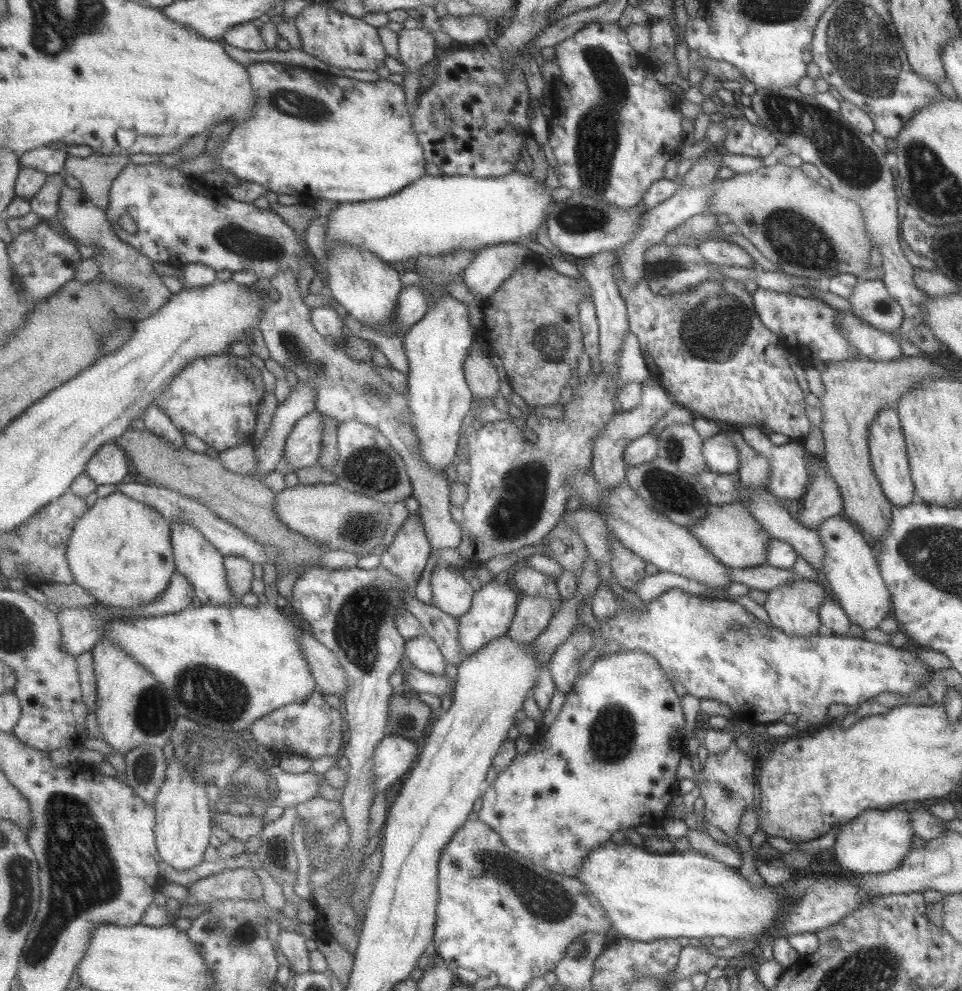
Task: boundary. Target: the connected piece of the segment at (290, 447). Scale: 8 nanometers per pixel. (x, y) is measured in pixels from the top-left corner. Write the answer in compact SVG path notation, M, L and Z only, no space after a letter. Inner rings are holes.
M317 410L297 421L286 442L285 460L289 472L294 473L303 467L320 464L324 422L326 422L324 414Z

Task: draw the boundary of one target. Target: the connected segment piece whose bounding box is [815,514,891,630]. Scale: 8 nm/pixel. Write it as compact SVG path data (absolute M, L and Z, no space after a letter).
M842 514L830 516L815 528L819 533L820 541L824 546L824 568L825 578L823 583L831 593L839 607L848 616L853 624L864 629L877 628L879 622L890 616L889 594L886 584L880 575L875 549L871 549L862 532L851 524Z

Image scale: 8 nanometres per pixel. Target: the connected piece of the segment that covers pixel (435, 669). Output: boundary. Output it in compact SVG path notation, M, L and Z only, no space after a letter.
M427 634L406 642L406 656L419 670L434 675L445 674L447 659L435 639Z

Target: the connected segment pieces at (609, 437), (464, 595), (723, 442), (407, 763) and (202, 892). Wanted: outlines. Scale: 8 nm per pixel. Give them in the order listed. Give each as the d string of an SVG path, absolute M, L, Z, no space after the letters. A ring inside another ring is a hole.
M655 381L644 384L642 401L634 409L618 412L603 427L602 432L594 439L593 461L591 462L591 473L597 478L598 486L603 490L609 490L626 480L626 464L622 459L625 446L634 438L641 437L642 434L649 433L651 427L667 412L673 404L665 390Z
M437 565L431 574L435 606L460 619L471 609L476 591L469 584L469 572Z
M720 431L702 441L701 456L707 470L715 473L737 474L739 458L737 452L743 448L735 431Z
M398 734L386 736L374 756L375 794L387 793L392 784L415 767L417 756L420 754L415 740Z
M226 869L217 875L199 880L188 889L187 901L181 905L211 904L215 899L251 899L264 898L264 882L253 869Z

